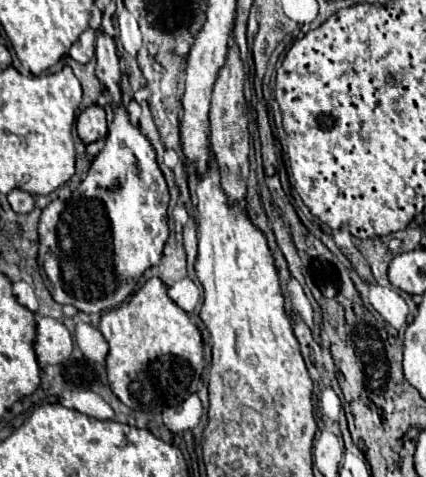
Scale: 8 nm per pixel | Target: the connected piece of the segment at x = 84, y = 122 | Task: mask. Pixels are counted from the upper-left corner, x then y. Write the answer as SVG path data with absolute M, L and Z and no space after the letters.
M90 106L78 116L78 136L84 144L92 144L104 138L108 132L106 112L100 106Z

